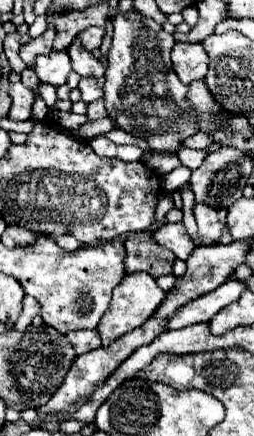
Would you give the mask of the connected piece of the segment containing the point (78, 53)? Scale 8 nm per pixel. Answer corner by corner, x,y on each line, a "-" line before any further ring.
74,41
68,47
68,55
72,61
72,69
80,75
80,77
102,77
104,75
104,65
100,59
96,59
92,53
88,53
86,49
80,47
78,41

